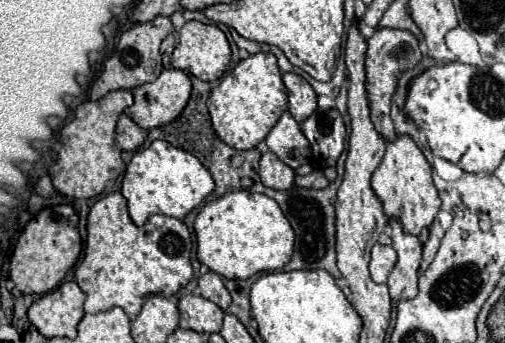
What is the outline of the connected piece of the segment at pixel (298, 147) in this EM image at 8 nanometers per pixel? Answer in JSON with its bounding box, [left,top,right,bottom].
[265,112,311,168]

